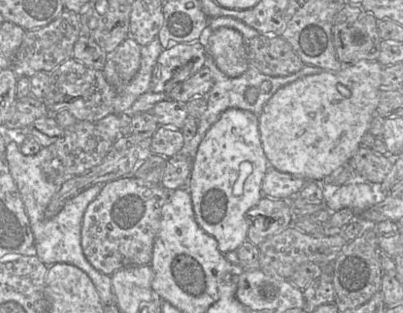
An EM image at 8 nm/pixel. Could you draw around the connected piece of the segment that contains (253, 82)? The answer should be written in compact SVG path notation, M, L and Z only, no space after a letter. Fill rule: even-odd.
M208 56L205 62L205 66L210 69L211 76L213 78L213 86L206 95L207 98L207 109L201 118L198 120L198 129L196 134L192 137L190 141L187 141L184 149L180 152L181 154L187 154L192 159L194 159L198 146L205 137L209 128L219 120L221 115L229 108L237 108L242 110L248 110L260 115L266 102L277 92L277 90L287 84L290 84L296 81L299 78L304 76L319 74L324 71L320 67L312 65L304 65L304 67L296 73L293 73L288 76L277 76L272 77L261 73L256 67L249 64L248 69L238 77L229 77L225 75L215 64L214 59L211 56ZM255 87L259 88L259 93L256 101L253 104L250 104L245 97L245 93L248 88Z

